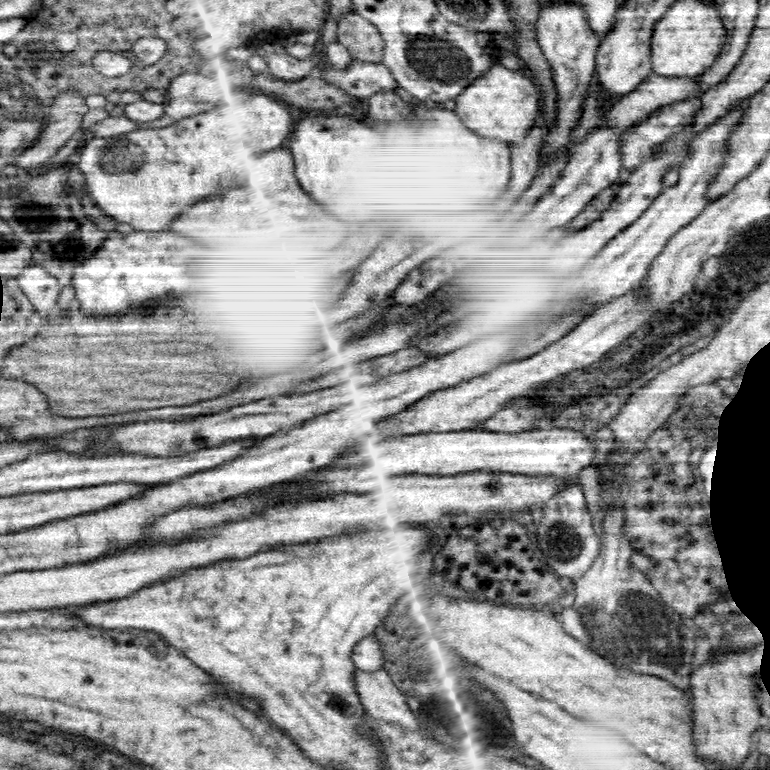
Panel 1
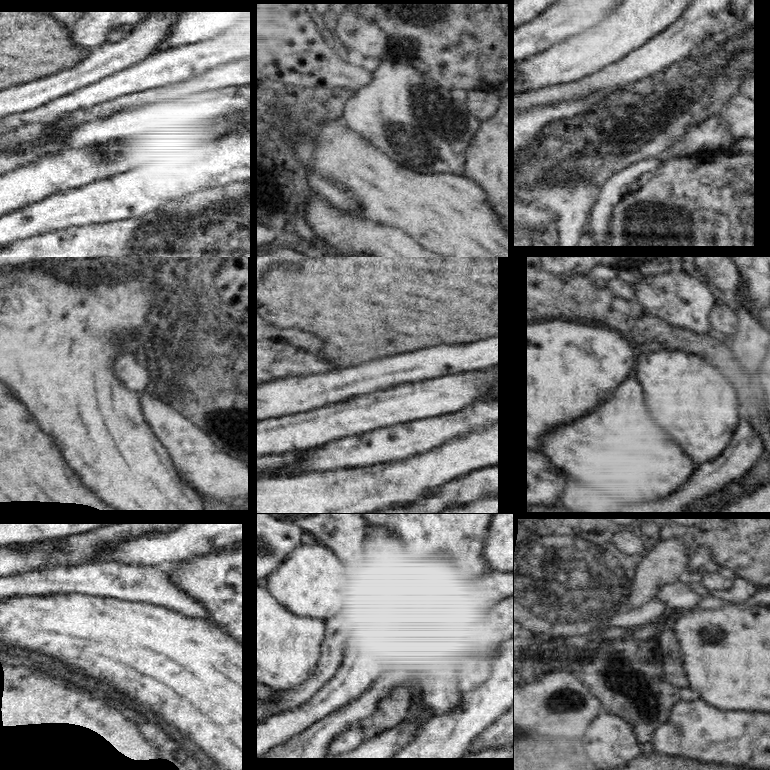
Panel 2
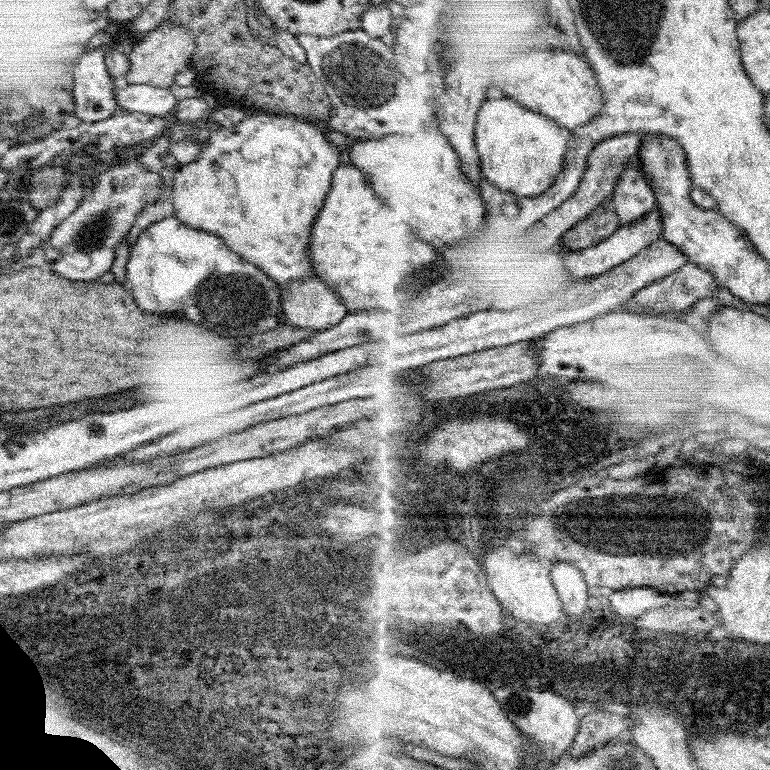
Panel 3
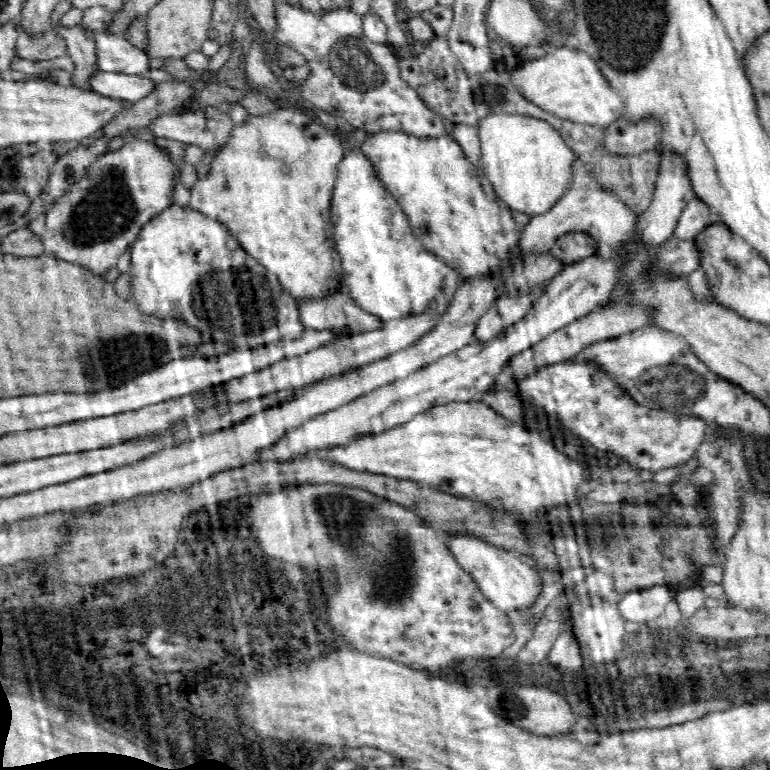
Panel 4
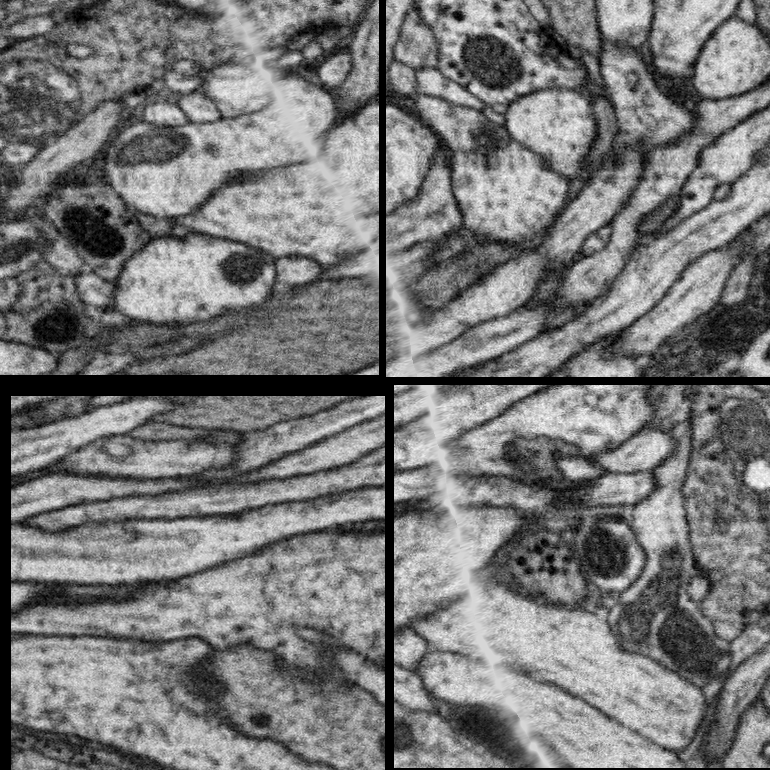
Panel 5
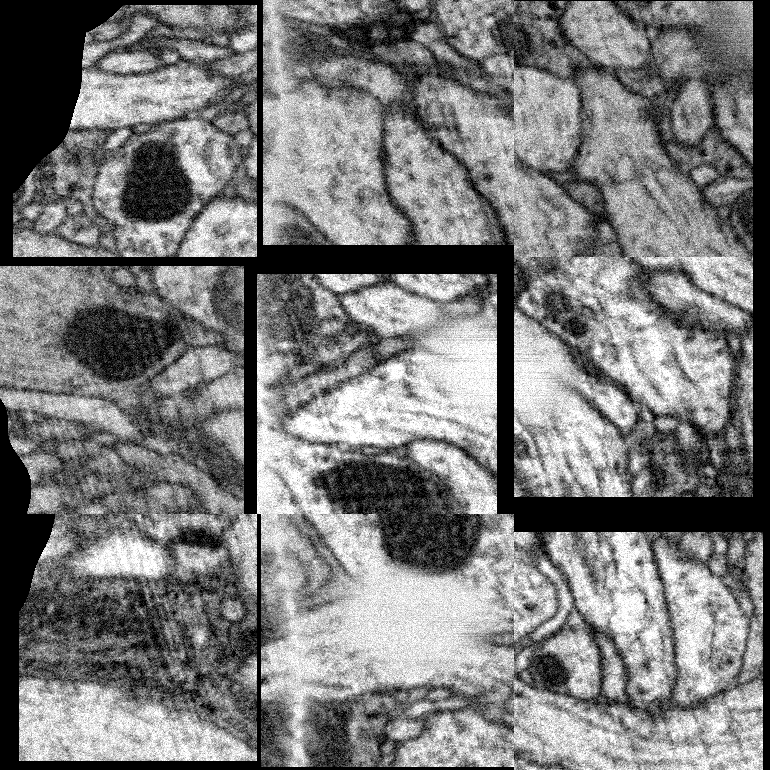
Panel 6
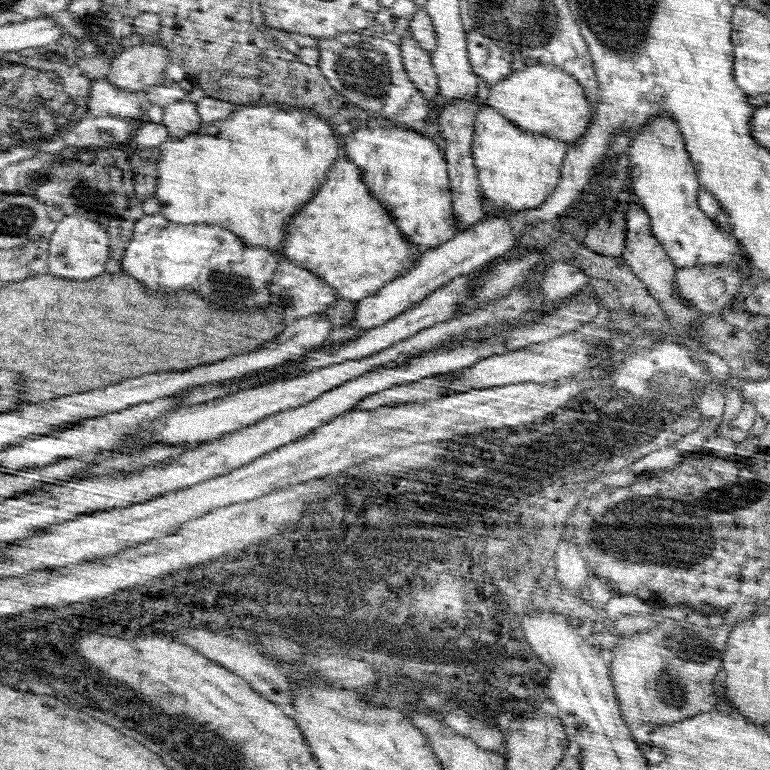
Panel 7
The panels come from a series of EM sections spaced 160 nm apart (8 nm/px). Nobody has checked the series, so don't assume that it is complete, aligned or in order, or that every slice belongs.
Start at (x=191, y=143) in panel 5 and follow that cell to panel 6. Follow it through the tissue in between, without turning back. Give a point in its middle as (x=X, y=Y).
(x=324, y=152)

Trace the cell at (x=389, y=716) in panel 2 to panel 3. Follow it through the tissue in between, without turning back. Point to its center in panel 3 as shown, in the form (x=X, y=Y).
(x=601, y=224)

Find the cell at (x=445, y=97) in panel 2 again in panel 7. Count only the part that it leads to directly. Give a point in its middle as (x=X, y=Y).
(x=665, y=675)

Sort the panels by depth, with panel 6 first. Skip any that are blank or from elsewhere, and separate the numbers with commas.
6, 4, 3, 7, 2, 1, 5

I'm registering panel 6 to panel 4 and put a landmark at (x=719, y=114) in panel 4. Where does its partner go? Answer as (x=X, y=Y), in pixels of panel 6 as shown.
(x=730, y=58)

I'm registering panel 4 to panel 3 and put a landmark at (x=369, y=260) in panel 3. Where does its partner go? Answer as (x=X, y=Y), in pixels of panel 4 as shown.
(x=368, y=251)

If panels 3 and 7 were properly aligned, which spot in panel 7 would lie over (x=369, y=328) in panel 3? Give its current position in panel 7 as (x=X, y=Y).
(x=367, y=319)

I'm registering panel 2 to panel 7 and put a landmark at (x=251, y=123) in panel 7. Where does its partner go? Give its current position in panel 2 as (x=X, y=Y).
(x=546, y=342)

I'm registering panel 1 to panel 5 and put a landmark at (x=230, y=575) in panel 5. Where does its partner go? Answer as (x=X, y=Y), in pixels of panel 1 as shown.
(x=184, y=561)

